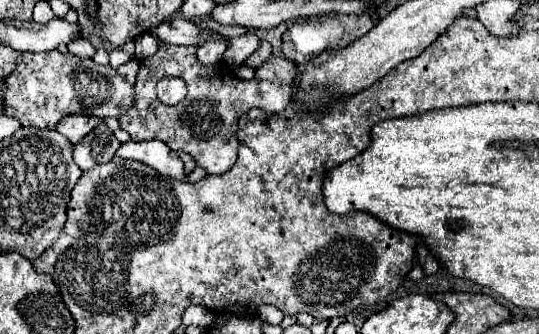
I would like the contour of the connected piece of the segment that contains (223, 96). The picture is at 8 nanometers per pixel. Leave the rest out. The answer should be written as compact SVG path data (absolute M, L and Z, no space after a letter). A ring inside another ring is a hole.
M160 44L158 52L154 56L140 60L140 70L136 74L136 84L134 84L134 102L132 102L130 110L122 112L122 116L118 120L120 120L120 128L126 130L132 136L132 140L136 140L136 142L150 140L150 138L162 140L166 146L170 146L170 150L190 154L196 160L196 164L200 168L204 168L208 174L222 174L222 172L230 170L236 162L236 154L238 154L236 126L238 126L240 116L246 114L250 108L260 108L268 114L284 110L290 100L296 66L282 56L272 56L262 66L256 68L256 74L252 80L242 80L242 78L236 78L232 72L226 72L230 68L224 62L216 62L216 64L208 64L208 66L200 64L196 58L196 50L198 50L198 46L162 46ZM160 76L182 76L182 80L188 86L186 98L174 106L162 104L156 96L156 82L160 80Z

